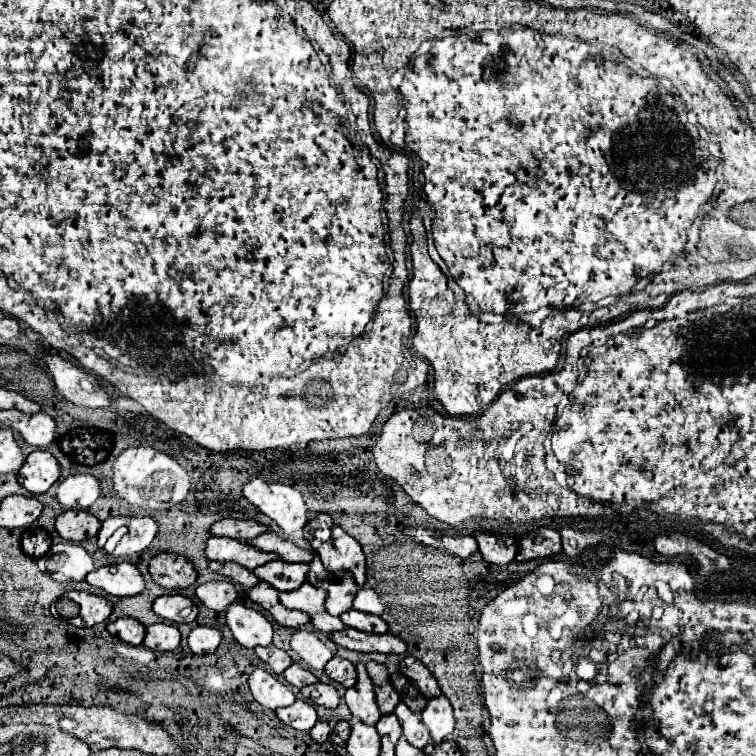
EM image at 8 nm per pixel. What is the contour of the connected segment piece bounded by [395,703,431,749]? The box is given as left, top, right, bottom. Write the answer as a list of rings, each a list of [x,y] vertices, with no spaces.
[[[399,703],[399,705],[395,707],[395,715],[397,715],[397,719],[401,721],[405,739],[407,739],[411,745],[423,749],[427,743],[431,743],[429,731],[427,731],[427,727],[423,725],[421,717],[415,715],[415,713],[411,713],[405,703]]]

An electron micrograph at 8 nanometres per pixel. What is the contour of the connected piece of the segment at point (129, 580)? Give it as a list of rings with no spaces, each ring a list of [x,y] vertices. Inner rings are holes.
[[[111,563],[111,565],[103,565],[95,571],[91,571],[85,579],[85,583],[89,583],[91,587],[103,589],[107,595],[113,597],[129,597],[129,595],[137,595],[145,589],[143,577],[137,571],[137,567],[133,563]]]

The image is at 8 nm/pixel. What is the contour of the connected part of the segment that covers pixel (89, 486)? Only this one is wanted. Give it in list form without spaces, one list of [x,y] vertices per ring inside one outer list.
[[[71,475],[59,483],[55,493],[65,509],[87,509],[99,495],[99,481],[93,475]]]

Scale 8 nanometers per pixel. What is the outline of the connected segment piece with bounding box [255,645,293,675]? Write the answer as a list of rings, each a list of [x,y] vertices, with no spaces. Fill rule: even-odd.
[[[269,645],[269,647],[255,647],[255,653],[257,653],[257,657],[259,657],[261,661],[265,661],[277,675],[281,675],[281,673],[293,663],[291,657],[289,657],[285,651],[281,651],[281,649],[273,647],[273,645]]]

